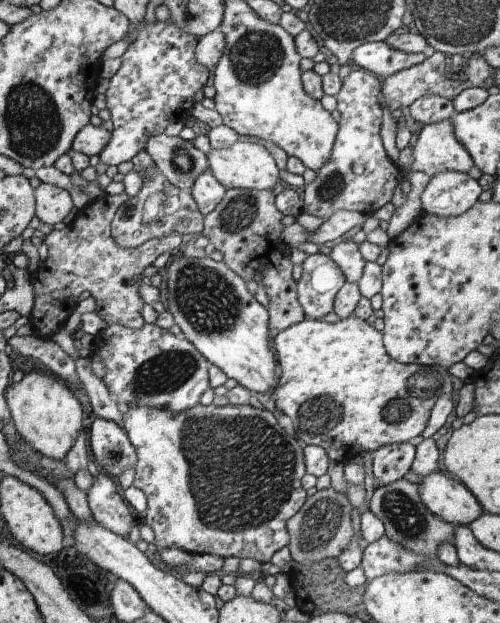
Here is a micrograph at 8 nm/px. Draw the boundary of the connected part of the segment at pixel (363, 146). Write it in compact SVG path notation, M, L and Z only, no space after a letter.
M364 68L351 71L344 78L344 87L336 96L337 110L341 117L337 143L334 144L329 163L320 168L315 179L300 190L302 212L322 217L323 220L328 219L336 210L372 214L392 199L392 193L403 175L400 175L382 147L382 109L376 99L378 91L380 81L372 72L364 71Z

